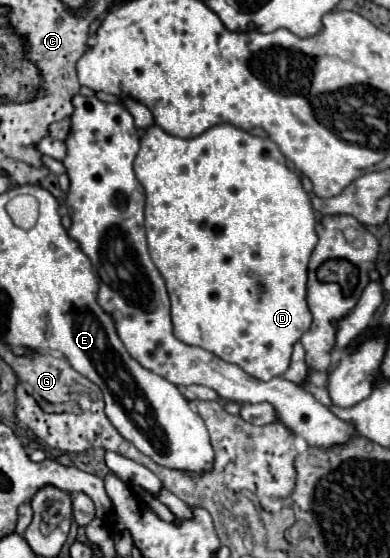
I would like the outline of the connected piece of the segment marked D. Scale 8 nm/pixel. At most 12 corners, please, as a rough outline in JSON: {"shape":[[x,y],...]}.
{"shape":[[150,126],[174,336],[258,380],[308,330],[316,216],[270,138]]}

